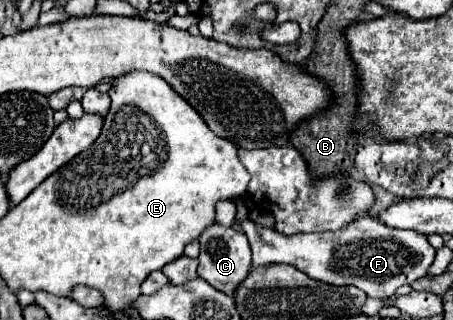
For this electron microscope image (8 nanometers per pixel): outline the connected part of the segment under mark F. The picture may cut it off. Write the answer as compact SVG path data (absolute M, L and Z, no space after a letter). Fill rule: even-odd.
M368 214L360 216L352 224L348 224L342 230L336 232L324 232L324 234L296 234L296 236L282 236L274 228L260 228L254 222L244 222L244 234L250 240L252 248L252 262L254 266L264 264L292 264L304 274L308 274L314 280L334 284L334 286L358 286L364 290L370 298L388 298L392 296L400 286L412 284L414 280L426 276L426 270L434 262L436 250L430 246L428 238L424 234L416 234L412 230L392 230L390 226L384 226L380 220L370 218Z

